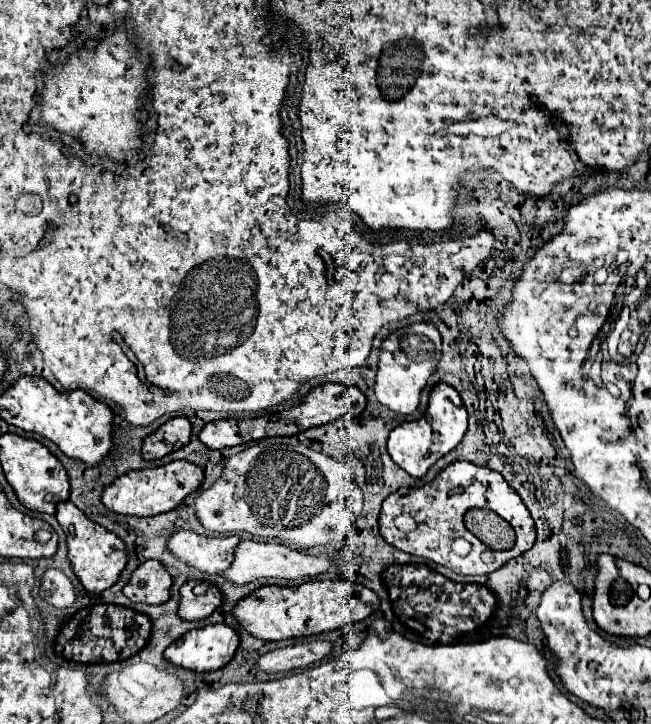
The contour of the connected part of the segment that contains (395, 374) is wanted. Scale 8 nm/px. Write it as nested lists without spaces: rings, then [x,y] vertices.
[[[411,323],[395,329],[381,343],[379,367],[375,375],[375,397],[381,405],[397,413],[413,413],[419,405],[421,389],[441,359],[441,335],[433,323]]]

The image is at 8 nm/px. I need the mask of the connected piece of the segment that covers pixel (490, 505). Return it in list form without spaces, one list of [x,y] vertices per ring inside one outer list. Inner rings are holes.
[[[455,461],[455,463],[447,465],[431,483],[427,483],[423,487],[401,487],[395,493],[391,493],[383,501],[383,507],[381,507],[379,533],[389,545],[397,547],[399,551],[431,559],[431,561],[435,561],[455,573],[461,573],[461,575],[493,573],[495,569],[503,567],[509,559],[525,553],[535,543],[535,525],[533,525],[533,519],[531,519],[527,507],[523,505],[521,497],[509,487],[509,483],[497,471],[491,471],[489,467],[477,467],[477,465],[465,463],[465,461]],[[471,507],[487,507],[487,509],[495,511],[499,517],[503,517],[507,523],[511,523],[511,527],[517,533],[515,545],[507,551],[489,551],[489,547],[479,543],[477,537],[471,537],[471,533],[463,525],[463,515]],[[401,513],[409,513],[417,521],[415,531],[401,533],[393,525],[393,519]],[[457,537],[463,537],[471,543],[469,555],[459,557],[451,551],[451,543]],[[485,553],[493,555],[491,563],[487,563],[483,559]]]

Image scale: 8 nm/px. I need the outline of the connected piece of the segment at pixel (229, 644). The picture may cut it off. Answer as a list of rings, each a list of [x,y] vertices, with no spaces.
[[[225,623],[207,625],[193,629],[165,649],[165,659],[175,665],[195,673],[217,671],[225,667],[239,645],[237,633]]]

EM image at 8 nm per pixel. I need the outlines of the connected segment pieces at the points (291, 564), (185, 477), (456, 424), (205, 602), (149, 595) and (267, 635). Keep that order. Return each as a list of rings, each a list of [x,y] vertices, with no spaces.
[[[245,539],[245,541],[241,541],[237,545],[235,559],[229,565],[229,569],[225,569],[225,573],[221,573],[221,577],[225,577],[227,581],[231,581],[235,585],[245,585],[245,583],[251,583],[251,581],[261,579],[261,577],[305,579],[305,577],[315,577],[319,573],[325,573],[331,565],[333,565],[331,559],[311,557],[311,555],[307,555],[303,551],[295,551],[295,549],[285,547],[281,543],[259,543],[259,541]]]
[[[173,461],[155,469],[141,469],[141,471],[129,471],[117,481],[113,481],[101,495],[101,503],[109,511],[121,513],[121,515],[159,515],[169,509],[175,509],[189,493],[197,491],[203,481],[203,471],[189,463],[189,461]]]
[[[437,383],[431,389],[425,415],[415,421],[397,425],[389,435],[387,449],[389,449],[391,459],[401,469],[405,469],[411,477],[421,479],[437,459],[441,459],[443,455],[447,455],[451,449],[459,445],[465,431],[467,431],[467,411],[459,393],[447,383]]]
[[[187,581],[181,589],[179,589],[179,617],[185,619],[185,621],[199,621],[199,619],[205,619],[209,617],[219,605],[221,605],[221,593],[215,585],[203,585],[201,581]]]
[[[145,561],[131,573],[131,579],[123,587],[123,593],[135,603],[159,605],[169,599],[171,583],[171,575],[159,561]]]
[[[307,581],[299,587],[259,587],[251,595],[243,597],[233,607],[233,617],[237,623],[257,639],[281,641],[291,637],[307,637],[333,631],[347,623],[357,623],[369,617],[379,607],[377,595],[351,581]]]

